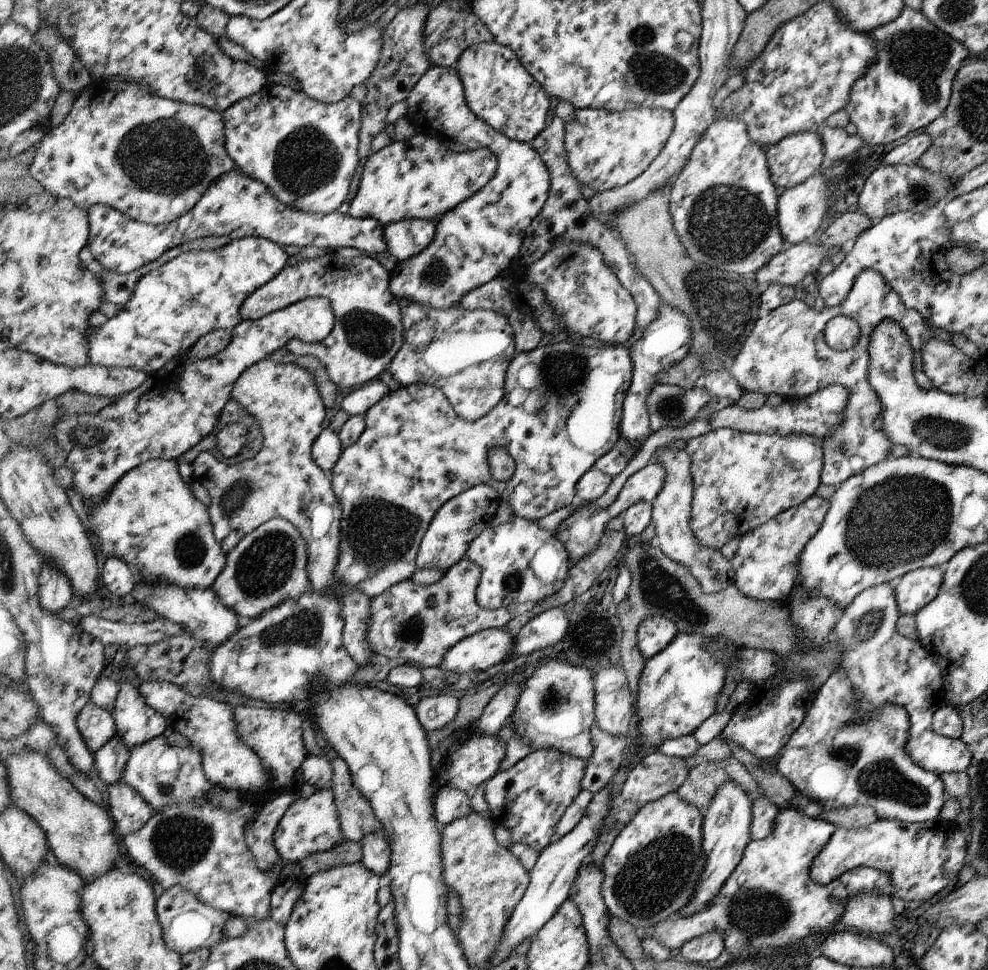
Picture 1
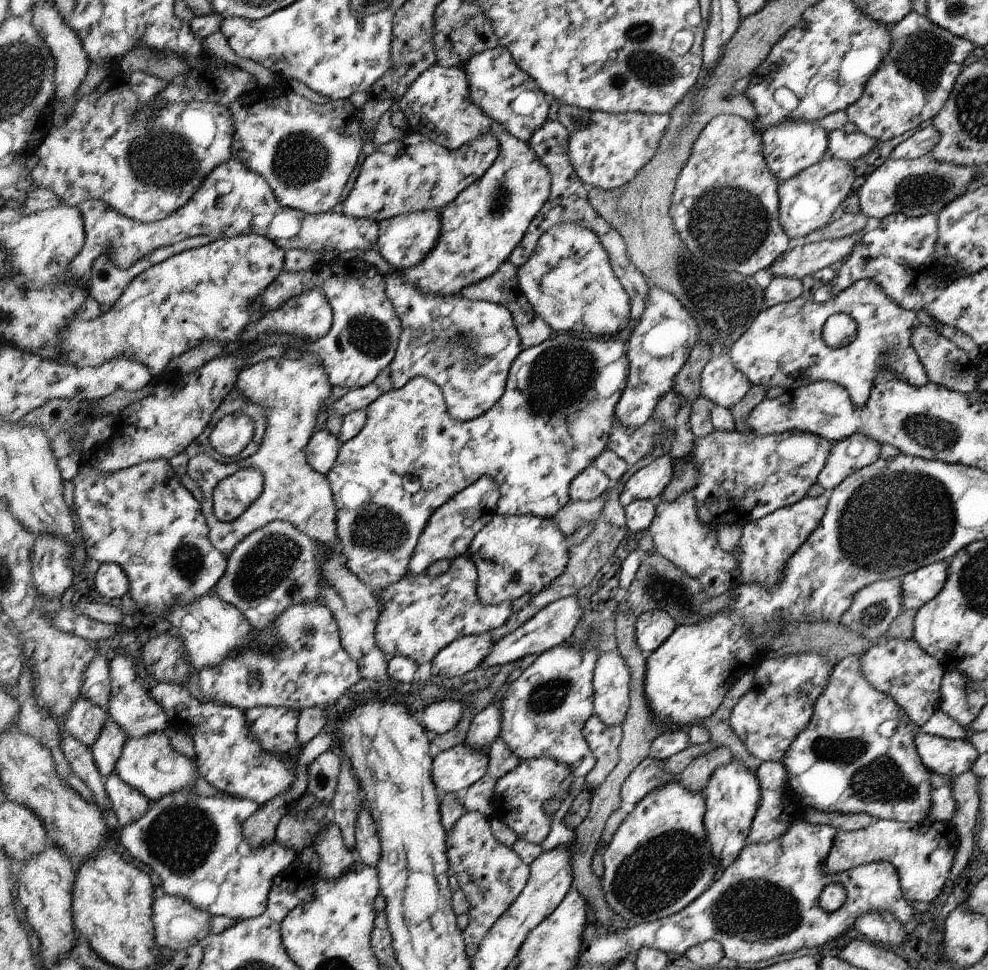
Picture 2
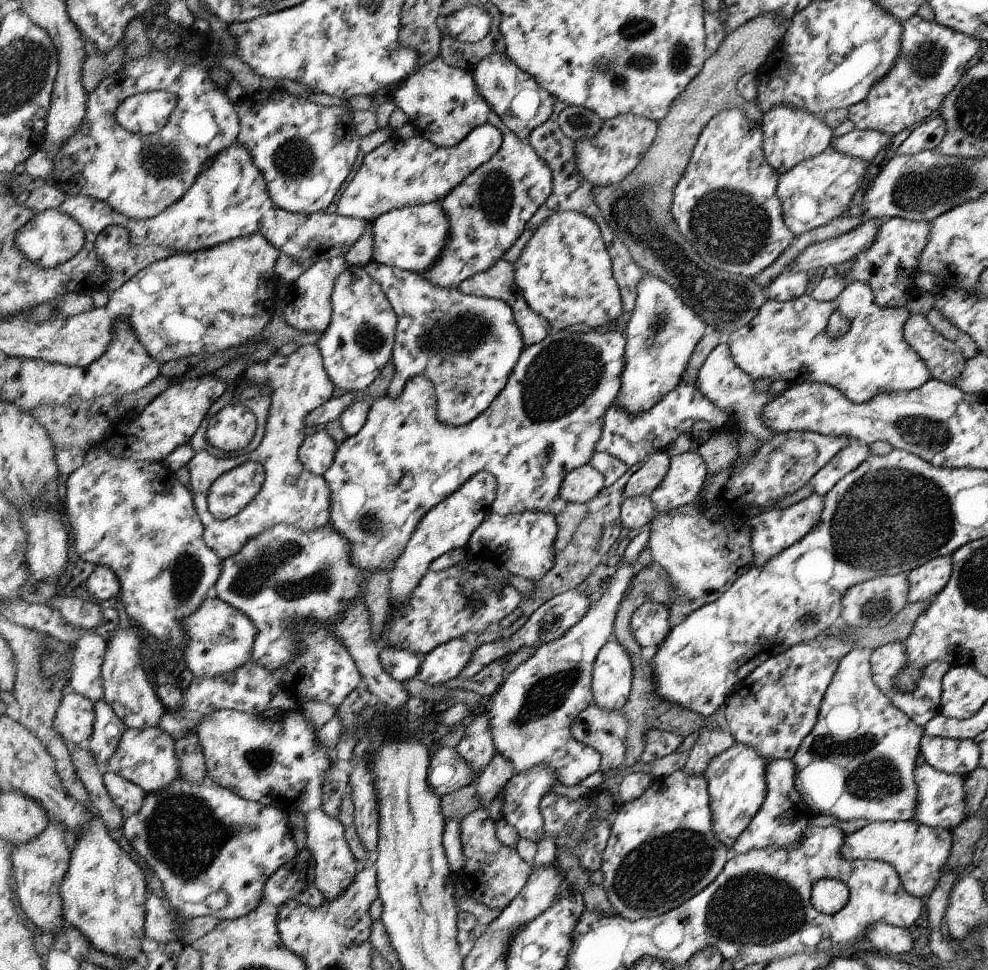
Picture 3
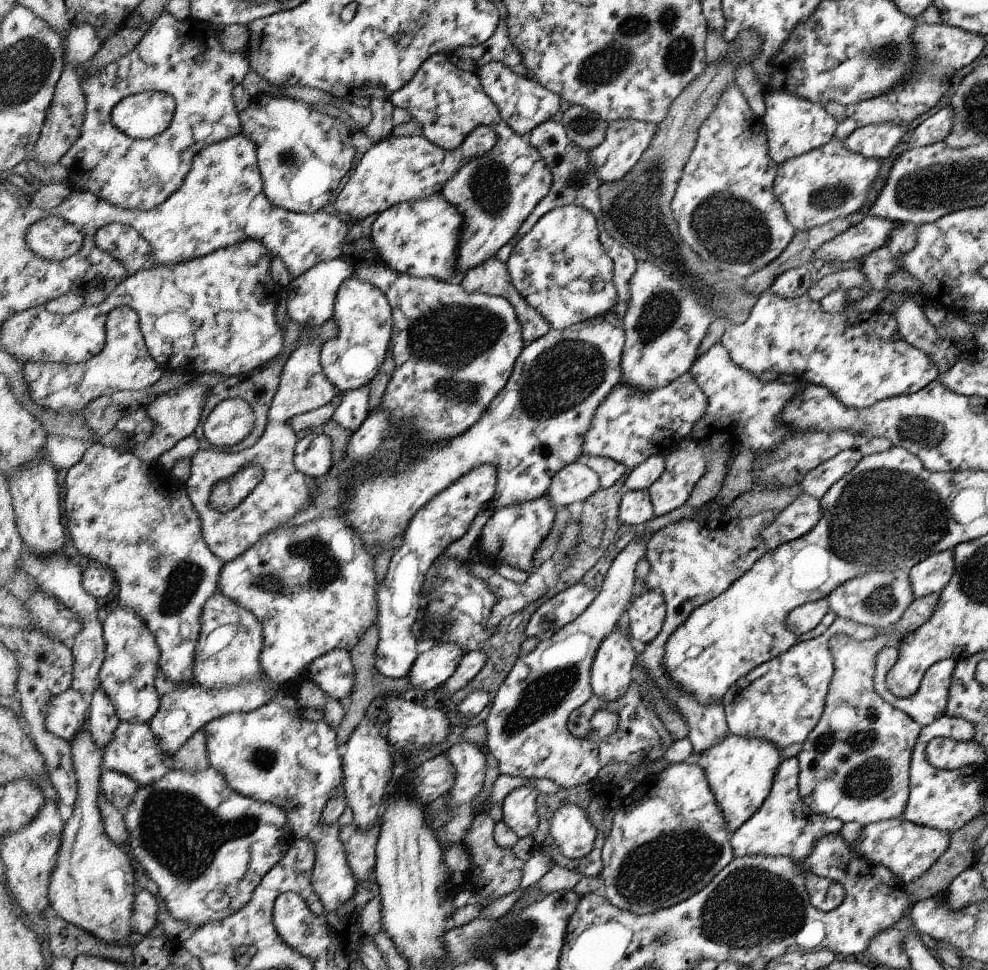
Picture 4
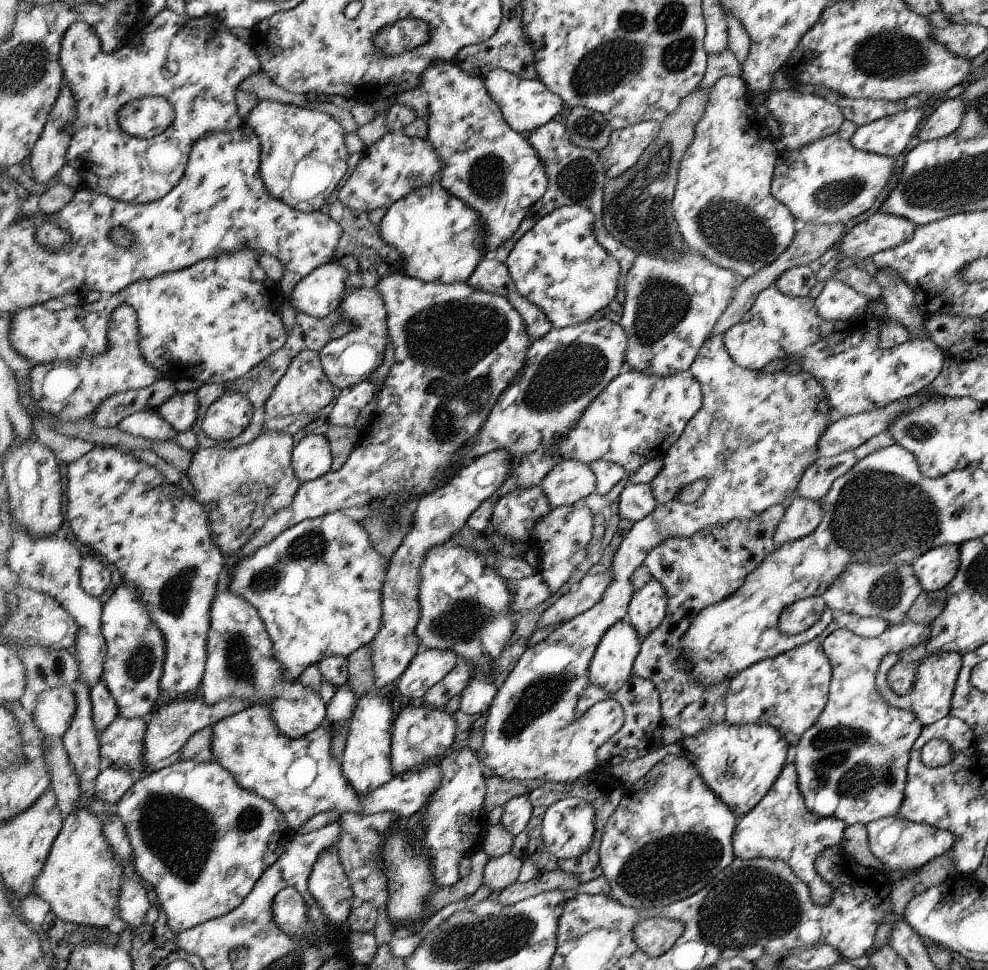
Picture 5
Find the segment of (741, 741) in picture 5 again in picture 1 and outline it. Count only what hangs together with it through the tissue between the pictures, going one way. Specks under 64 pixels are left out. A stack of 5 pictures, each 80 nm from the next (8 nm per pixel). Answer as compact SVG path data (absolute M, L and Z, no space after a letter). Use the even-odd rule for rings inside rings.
M728 781L722 785L712 799L704 814L704 828L702 829L704 835L702 846L706 855L705 868L698 879L696 889L693 890L693 897L690 897L679 910L680 917L692 917L710 909L717 895L720 895L723 887L726 886L734 869L741 864L745 849L752 840L753 803L747 792L734 784L734 781Z

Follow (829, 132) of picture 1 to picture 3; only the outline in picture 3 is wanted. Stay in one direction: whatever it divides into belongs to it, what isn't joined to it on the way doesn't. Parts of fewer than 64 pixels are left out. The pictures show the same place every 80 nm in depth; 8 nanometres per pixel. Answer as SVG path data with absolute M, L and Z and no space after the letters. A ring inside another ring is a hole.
M855 128L851 133L833 137L833 147L839 153L870 162L892 137L878 131L861 131Z

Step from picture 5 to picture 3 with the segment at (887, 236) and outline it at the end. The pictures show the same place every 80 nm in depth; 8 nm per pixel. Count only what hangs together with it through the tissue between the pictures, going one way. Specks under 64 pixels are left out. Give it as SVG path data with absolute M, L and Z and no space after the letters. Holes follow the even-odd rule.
M865 218L860 226L849 233L810 245L791 262L790 270L811 274L816 272L816 268L834 267L835 264L852 260L873 244L877 232L878 227Z

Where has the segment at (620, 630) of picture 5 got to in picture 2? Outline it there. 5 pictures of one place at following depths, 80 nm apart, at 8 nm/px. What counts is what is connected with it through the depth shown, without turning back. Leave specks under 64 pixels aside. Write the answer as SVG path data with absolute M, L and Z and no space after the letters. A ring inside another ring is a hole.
M617 650L603 654L593 673L593 714L607 727L623 725L629 712L632 674Z

